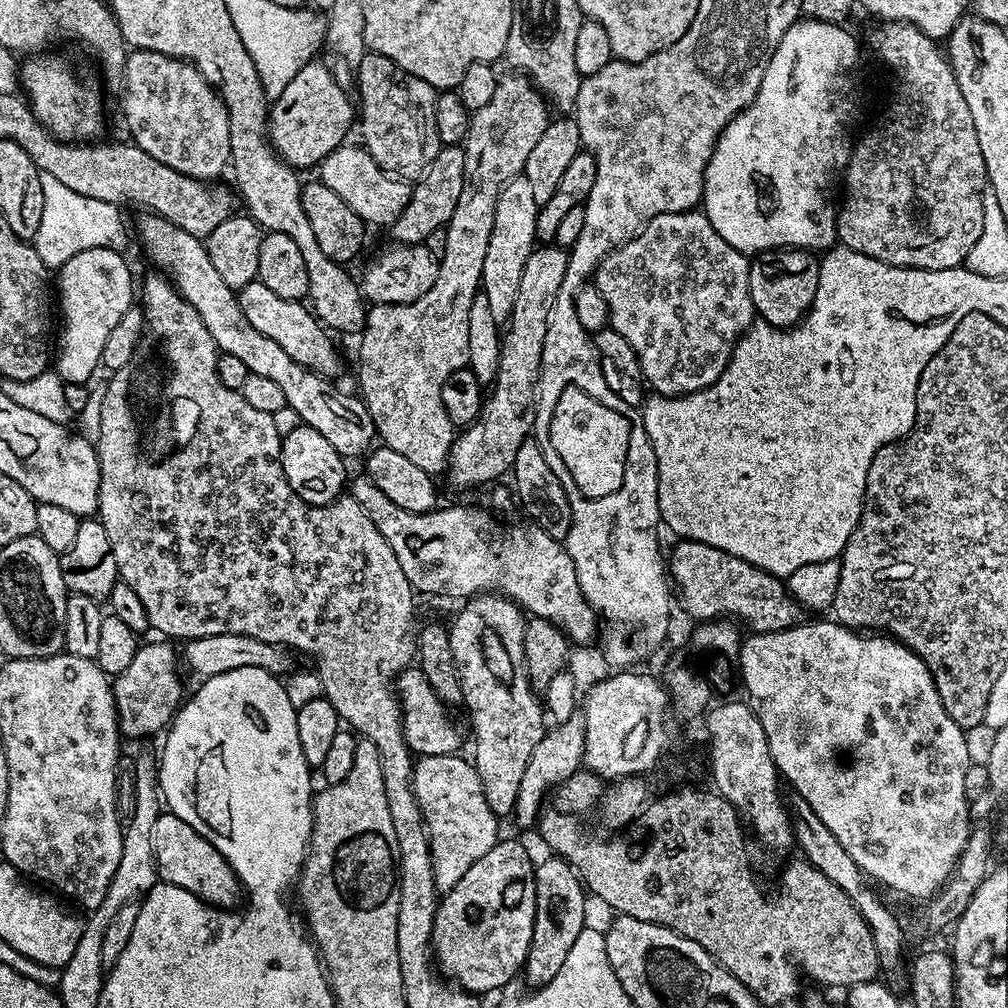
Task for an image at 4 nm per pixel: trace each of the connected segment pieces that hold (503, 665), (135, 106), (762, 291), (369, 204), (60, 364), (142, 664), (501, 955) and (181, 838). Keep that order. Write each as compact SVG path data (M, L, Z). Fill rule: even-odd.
M477 594L465 604L468 605L450 623L448 633L450 650L454 650L454 662L464 695L463 707L468 708L468 716L472 719L472 736L476 739L476 773L482 782L486 806L490 806L490 810L498 818L511 817L516 810L522 774L526 774L526 762L530 762L534 746L544 743L546 735L546 712L542 707L541 697L532 691L524 669L526 616L516 601L509 600L503 594Z
M133 49L127 58L122 73L124 80L124 120L128 123L131 143L136 144L150 158L158 158L162 166L178 170L195 180L215 181L220 171L229 167L232 159L230 150L230 122L228 111L222 102L220 93L206 82L206 78L196 65L187 60L158 54L157 51Z
M778 248L770 252L759 253L748 266L750 274L750 298L755 315L775 328L791 328L799 324L804 315L812 309L814 294L818 294L818 274L821 257L807 248Z
M352 142L336 148L325 160L320 161L318 178L326 186L330 186L330 190L334 190L334 194L338 194L338 198L342 198L342 202L346 202L346 206L350 206L350 210L361 216L368 226L372 224L391 226L398 218L398 214L406 210L406 202L410 202L412 193L409 181L384 171L382 166L378 166L378 162L374 162L367 148L363 146L355 148Z
M95 248L94 250L82 250L78 254L74 254L64 263L58 270L60 276L60 292L58 288L58 296L64 299L64 333L59 333L58 344L60 340L60 353L55 353L54 356L54 371L65 384L82 384L87 385L88 379L96 372L96 367L99 369L102 364L102 352L106 350L106 338L110 338L110 330L114 330L114 326L118 326L118 322L122 318L122 314L126 314L128 308L133 307L134 300L132 300L132 272L128 269L126 261L120 257L121 253L115 248Z
M156 638L153 644L141 643L130 666L126 666L126 670L122 670L122 674L111 681L121 737L128 739L129 736L132 740L140 740L155 732L163 733L176 716L186 691L184 692L184 684L180 681L180 672L176 669L178 652L171 646L173 647L164 638Z
M497 839L495 846L486 850L486 854L482 854L466 874L462 874L458 886L443 893L436 905L432 931L434 963L449 981L473 994L496 992L506 987L515 976L519 977L530 950L530 938L534 938L536 864L526 845L504 839Z
M167 810L161 811L158 822L154 822L150 842L154 842L156 875L163 883L178 886L214 908L232 910L237 907L236 899L239 896L241 899L242 885L230 861L206 838L182 822L182 818Z

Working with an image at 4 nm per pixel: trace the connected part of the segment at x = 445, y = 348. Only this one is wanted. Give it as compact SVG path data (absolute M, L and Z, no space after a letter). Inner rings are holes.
M523 74L512 75L516 76L501 75L496 81L494 95L490 97L490 102L486 102L486 106L482 106L482 110L472 113L470 130L466 134L462 145L464 157L466 158L466 170L462 178L462 194L458 198L458 206L454 206L454 214L450 214L450 222L446 225L446 250L438 257L434 286L430 286L430 290L426 290L426 294L422 294L422 298L418 298L409 304L372 304L367 309L363 329L358 336L358 339L360 339L360 365L356 368L356 376L360 379L358 395L364 401L364 405L368 407L368 413L376 427L376 436L379 439L384 439L381 440L383 447L390 450L398 450L398 454L410 458L410 462L414 462L414 466L419 466L420 469L426 470L430 474L437 474L436 472L443 473L448 466L448 455L452 449L454 439L454 425L446 414L446 406L442 406L442 382L446 382L446 378L450 378L450 374L454 374L454 370L463 368L468 363L470 306L474 302L476 293L481 291L482 288L480 283L482 278L482 262L486 262L486 250L490 246L490 230L494 230L494 212L498 210L498 196L502 194L504 187L514 177L523 173L526 166L526 158L530 158L530 154L534 151L534 145L538 143L538 138L542 138L542 134L546 131L546 126L550 119L550 105L544 93L527 76Z

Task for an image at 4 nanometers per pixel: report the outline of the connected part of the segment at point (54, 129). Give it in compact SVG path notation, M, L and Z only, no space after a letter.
M32 54L28 60L19 65L19 83L26 93L26 99L32 106L32 113L42 122L42 126L50 134L54 134L65 142L92 142L104 132L104 96L100 88L92 80L79 76L66 61L60 56L48 56L52 54Z

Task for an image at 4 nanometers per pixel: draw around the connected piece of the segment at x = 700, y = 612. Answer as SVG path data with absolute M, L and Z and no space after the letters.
M681 539L677 544L680 545L673 550L672 556L670 552L670 559L667 561L666 568L670 573L675 595L678 597L679 607L681 604L685 614L693 616L693 621L707 622L717 618L735 618L737 621L739 621L738 619L745 620L752 627L753 633L781 632L801 623L802 609L800 603L788 593L785 581L781 577L772 576L766 570L755 568L753 564L742 558L734 558L734 554L726 554L726 550L706 546L706 542Z

